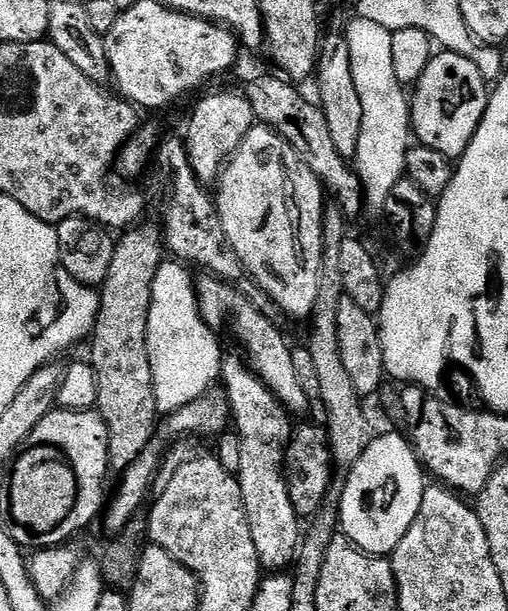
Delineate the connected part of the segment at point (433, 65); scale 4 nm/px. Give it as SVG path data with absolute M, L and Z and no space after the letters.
M438 52L427 63L411 93L411 129L416 140L439 151L439 155L460 159L487 111L490 92L490 82L471 59L458 53Z

